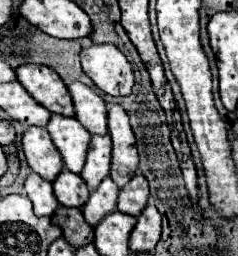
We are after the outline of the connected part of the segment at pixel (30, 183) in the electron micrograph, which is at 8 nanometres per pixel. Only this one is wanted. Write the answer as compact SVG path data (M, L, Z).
M31 172L25 180L25 194L31 198L33 210L37 216L51 216L59 206L57 198L53 194L53 184L43 180L35 172Z

